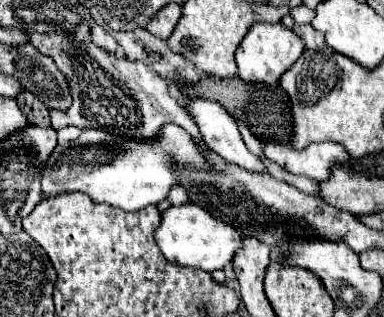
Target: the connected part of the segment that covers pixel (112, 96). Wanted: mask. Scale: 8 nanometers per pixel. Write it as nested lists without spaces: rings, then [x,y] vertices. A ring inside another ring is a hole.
[[[29,34],[31,44],[39,50],[49,54],[59,70],[65,74],[73,104],[65,116],[53,116],[51,124],[55,130],[61,130],[65,126],[77,126],[77,128],[97,128],[105,130],[113,136],[121,136],[125,140],[139,140],[139,138],[153,138],[161,124],[177,124],[185,128],[197,144],[203,144],[199,128],[191,120],[191,116],[185,112],[181,102],[169,94],[167,84],[145,64],[131,62],[127,58],[117,58],[115,54],[109,54],[101,48],[97,48],[93,42],[77,44],[69,38],[61,38],[61,34]]]

